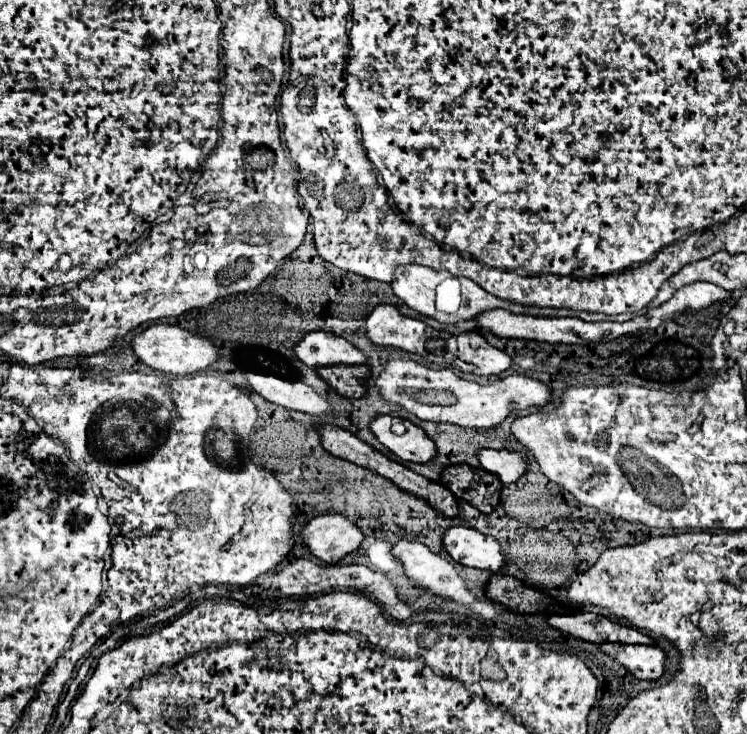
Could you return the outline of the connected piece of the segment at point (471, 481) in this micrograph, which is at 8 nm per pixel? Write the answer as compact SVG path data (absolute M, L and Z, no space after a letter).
M467 464L449 466L443 472L441 484L455 494L455 498L469 502L483 514L491 514L499 504L501 482L487 470L471 468Z

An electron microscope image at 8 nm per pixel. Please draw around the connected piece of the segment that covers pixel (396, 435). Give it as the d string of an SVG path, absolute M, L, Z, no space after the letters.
M377 416L371 422L371 432L377 440L389 448L397 458L405 462L427 464L437 458L433 440L423 428L397 416Z

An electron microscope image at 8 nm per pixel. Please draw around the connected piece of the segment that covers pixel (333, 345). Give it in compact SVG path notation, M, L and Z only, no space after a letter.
M309 332L295 346L295 354L301 362L313 368L335 364L367 364L369 358L357 350L349 340L331 332Z

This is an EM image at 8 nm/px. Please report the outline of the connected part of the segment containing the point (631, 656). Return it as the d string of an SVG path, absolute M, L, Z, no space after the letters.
M601 644L601 650L619 660L639 680L659 680L665 672L667 654L657 646Z

